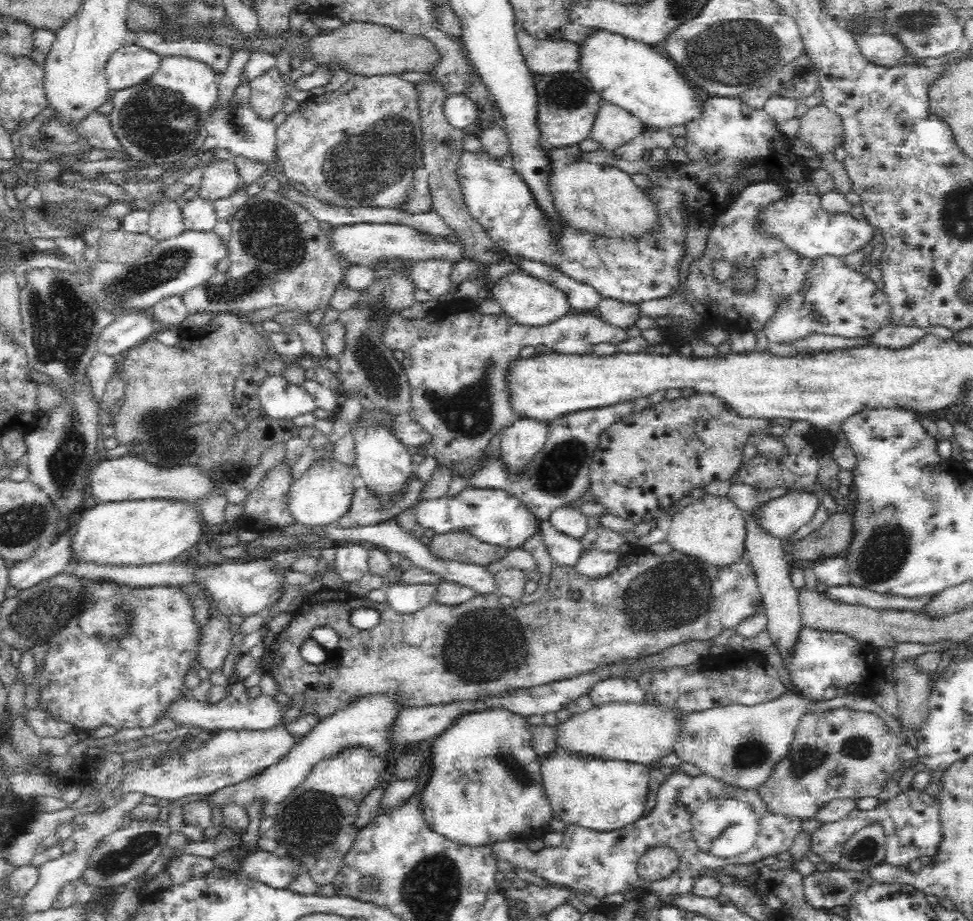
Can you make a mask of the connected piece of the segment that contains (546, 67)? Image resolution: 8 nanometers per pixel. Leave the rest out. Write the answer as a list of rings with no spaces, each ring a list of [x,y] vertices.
[[[524,30],[517,32],[517,35],[524,60],[536,76],[580,71],[580,43],[564,40],[540,42],[528,36]]]

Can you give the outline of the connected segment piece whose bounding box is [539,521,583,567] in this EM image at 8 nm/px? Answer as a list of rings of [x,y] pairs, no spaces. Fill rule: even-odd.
[[[541,521],[539,527],[541,528],[542,544],[553,564],[556,567],[574,567],[583,551],[581,541],[558,532],[550,521]]]

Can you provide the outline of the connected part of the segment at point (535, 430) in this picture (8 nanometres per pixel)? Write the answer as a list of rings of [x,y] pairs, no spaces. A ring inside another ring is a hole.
[[[520,416],[503,429],[500,452],[510,472],[521,471],[544,446],[550,422]]]

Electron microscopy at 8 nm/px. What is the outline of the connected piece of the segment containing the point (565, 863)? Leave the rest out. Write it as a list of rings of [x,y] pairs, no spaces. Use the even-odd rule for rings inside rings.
[[[672,773],[662,783],[656,798],[656,806],[648,816],[634,821],[625,828],[611,832],[593,832],[575,825],[567,825],[563,833],[563,842],[557,848],[543,848],[538,852],[530,852],[526,844],[518,840],[508,840],[493,846],[496,860],[508,861],[513,868],[526,868],[536,876],[547,880],[551,884],[563,885],[584,894],[594,895],[600,899],[620,892],[622,894],[643,889],[654,892],[662,905],[670,895],[690,893],[692,885],[702,874],[702,870],[716,870],[732,863],[755,863],[770,856],[789,851],[794,838],[803,829],[803,822],[798,816],[785,816],[771,812],[757,791],[746,791],[726,787],[722,782],[712,779],[706,774],[692,777],[684,773]],[[716,798],[734,798],[746,802],[760,822],[766,822],[766,828],[760,828],[756,842],[748,852],[737,857],[720,858],[713,854],[701,852],[693,840],[691,819],[698,806]],[[668,847],[678,855],[679,863],[670,876],[661,881],[644,881],[638,875],[638,860],[649,849]]]

